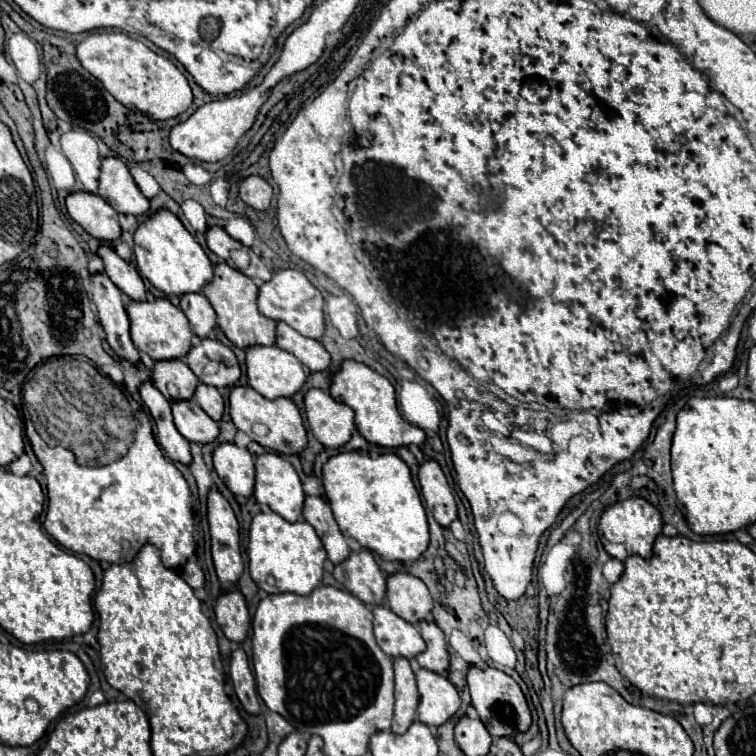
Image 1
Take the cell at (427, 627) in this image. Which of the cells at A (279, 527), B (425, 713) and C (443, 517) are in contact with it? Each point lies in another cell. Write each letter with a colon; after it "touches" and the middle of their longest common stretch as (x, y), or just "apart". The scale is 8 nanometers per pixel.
A: apart
B: touches (429, 669)
C: apart

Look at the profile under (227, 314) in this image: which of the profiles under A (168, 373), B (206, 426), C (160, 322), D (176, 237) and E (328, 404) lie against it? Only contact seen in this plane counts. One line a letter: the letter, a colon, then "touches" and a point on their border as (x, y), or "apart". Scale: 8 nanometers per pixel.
A: apart
B: apart
C: apart
D: touches (208, 281)
E: apart

